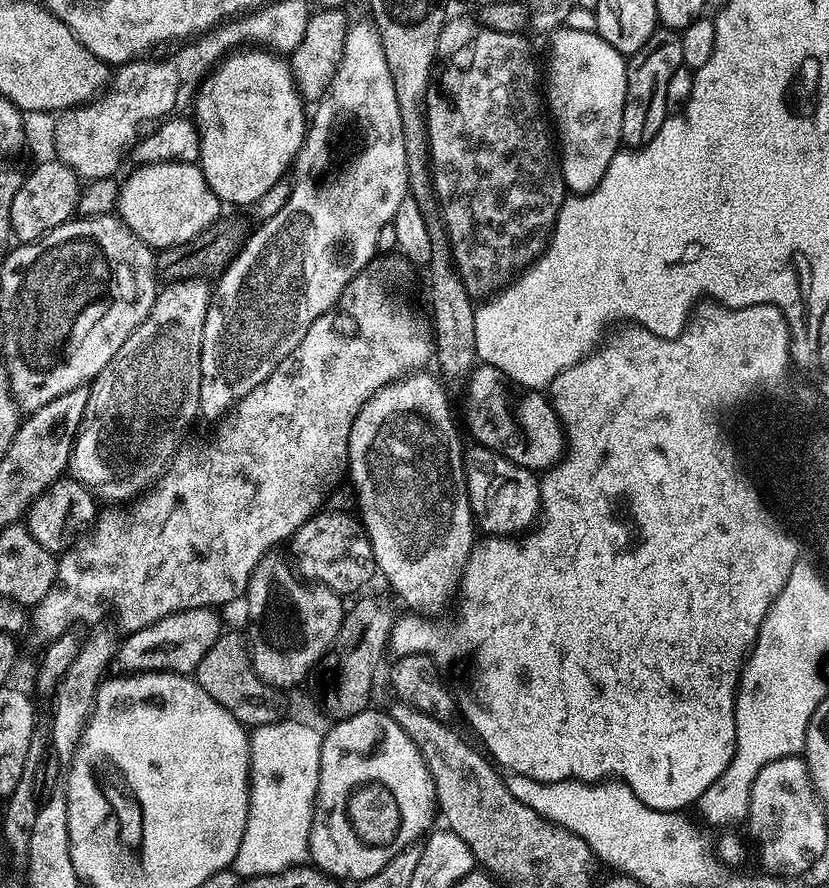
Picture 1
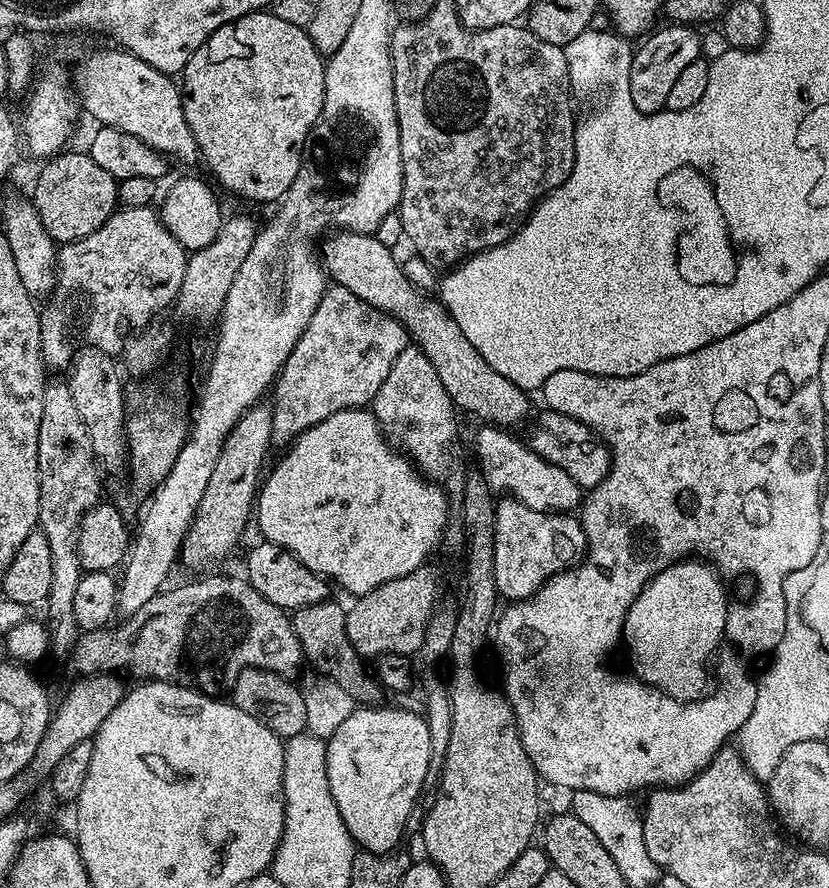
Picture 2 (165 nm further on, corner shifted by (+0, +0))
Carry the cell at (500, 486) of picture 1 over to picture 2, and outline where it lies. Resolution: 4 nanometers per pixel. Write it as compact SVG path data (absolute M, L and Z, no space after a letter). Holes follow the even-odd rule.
M511 498L496 500L494 582L505 601L531 600L551 576L568 571L587 551L588 539L575 515L530 510Z

